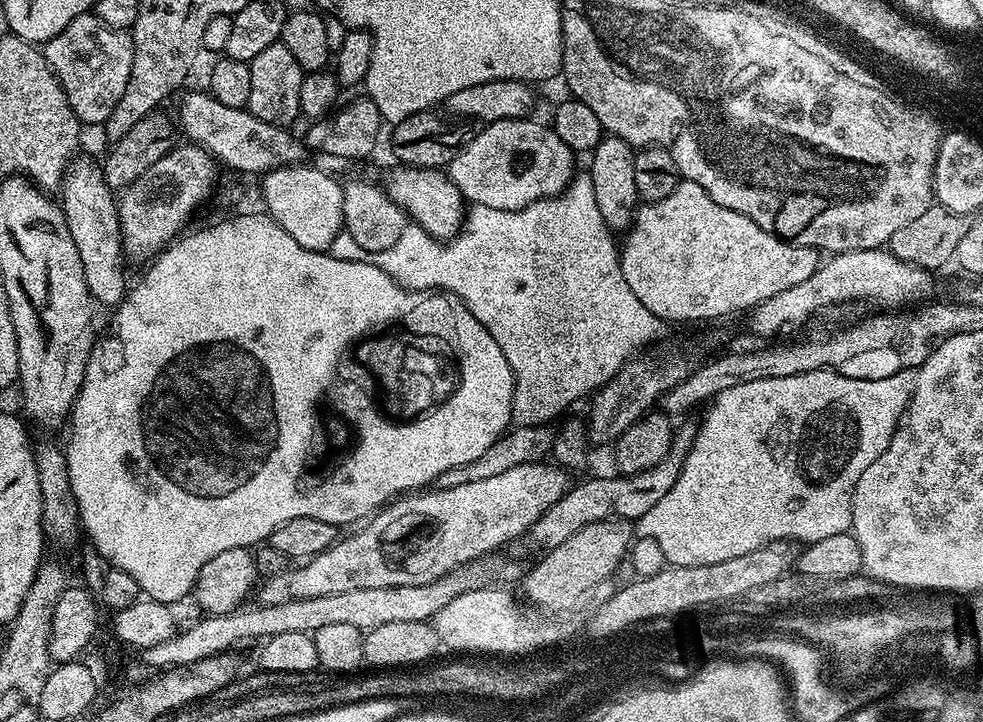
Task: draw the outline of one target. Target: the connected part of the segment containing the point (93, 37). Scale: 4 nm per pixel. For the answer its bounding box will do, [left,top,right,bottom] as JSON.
[42,12,134,125]

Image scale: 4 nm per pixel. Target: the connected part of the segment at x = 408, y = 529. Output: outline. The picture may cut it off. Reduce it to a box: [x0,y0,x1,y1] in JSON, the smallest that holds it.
[258,462,570,606]

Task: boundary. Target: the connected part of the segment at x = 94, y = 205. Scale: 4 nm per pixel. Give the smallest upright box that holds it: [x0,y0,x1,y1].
[62,154,126,306]

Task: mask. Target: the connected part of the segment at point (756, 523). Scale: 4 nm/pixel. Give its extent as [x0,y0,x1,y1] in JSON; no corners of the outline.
[634,368,916,566]

